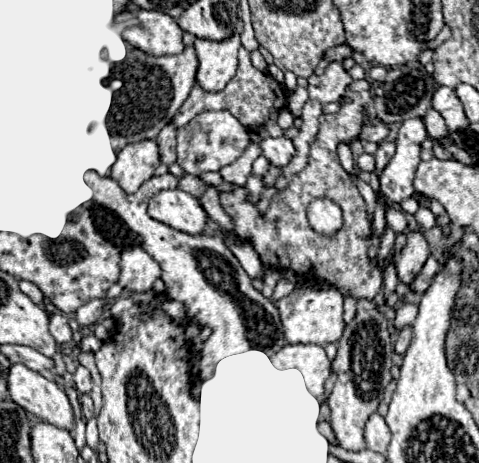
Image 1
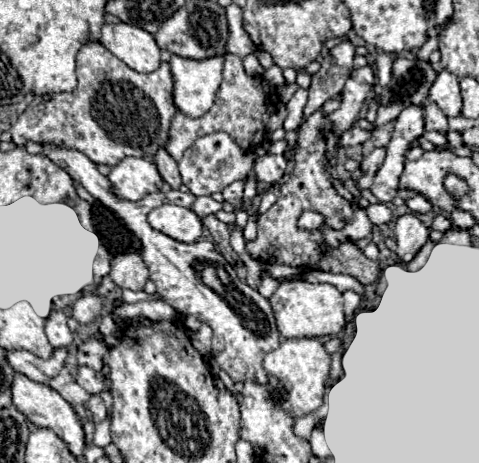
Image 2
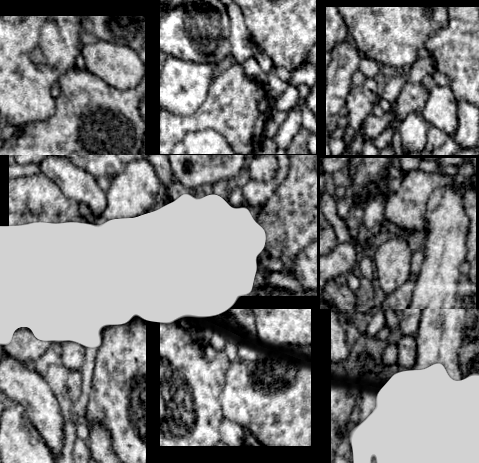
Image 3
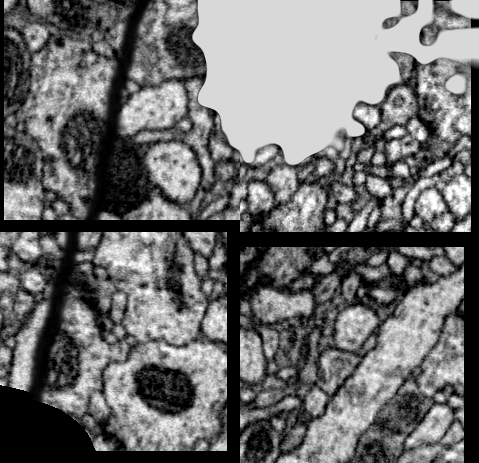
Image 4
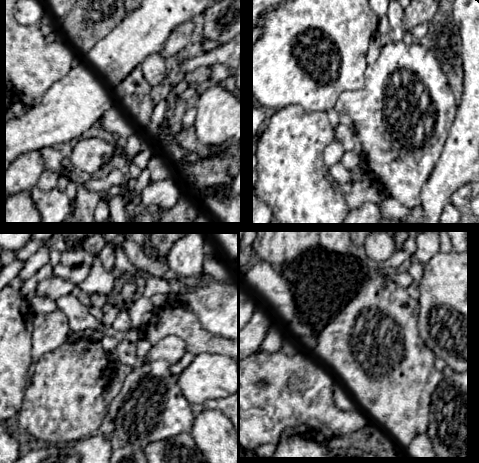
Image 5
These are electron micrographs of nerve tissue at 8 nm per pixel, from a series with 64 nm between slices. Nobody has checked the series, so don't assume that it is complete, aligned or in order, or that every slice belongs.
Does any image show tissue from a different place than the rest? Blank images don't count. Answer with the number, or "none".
none

